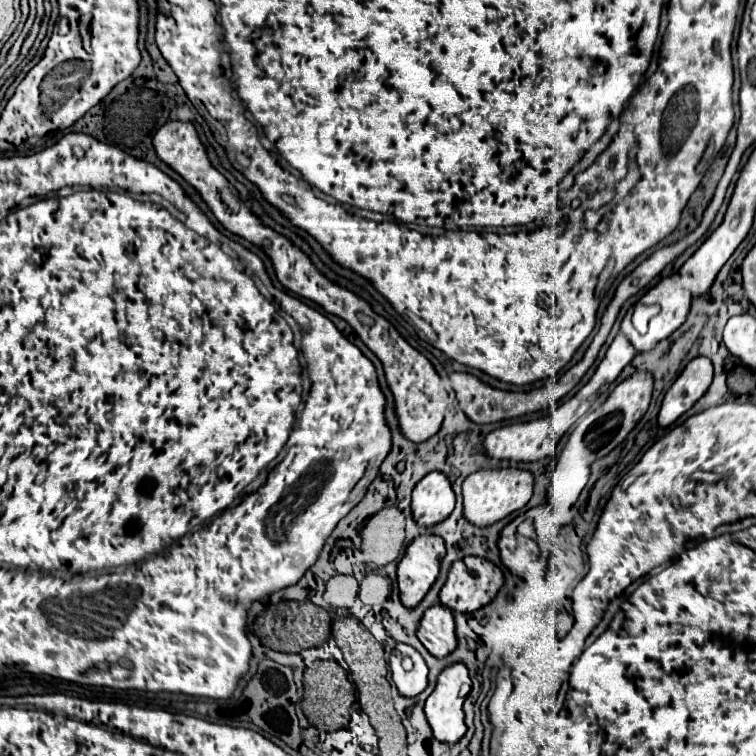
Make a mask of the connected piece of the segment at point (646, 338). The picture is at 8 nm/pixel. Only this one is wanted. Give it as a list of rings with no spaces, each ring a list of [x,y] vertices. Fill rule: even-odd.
[[[674,272],[674,274],[666,276],[666,278],[662,278],[656,286],[652,286],[652,288],[640,298],[640,302],[644,302],[644,304],[658,304],[658,306],[660,306],[660,312],[658,312],[658,314],[650,320],[650,324],[648,324],[648,334],[644,334],[644,336],[638,334],[636,328],[632,326],[628,314],[626,314],[624,320],[622,320],[622,328],[620,328],[620,332],[634,344],[634,348],[636,348],[638,352],[652,350],[652,348],[656,346],[656,342],[668,338],[668,336],[670,336],[670,334],[672,334],[672,332],[686,320],[686,314],[688,314],[688,308],[690,308],[690,300],[692,300],[692,294],[684,288],[680,274]]]

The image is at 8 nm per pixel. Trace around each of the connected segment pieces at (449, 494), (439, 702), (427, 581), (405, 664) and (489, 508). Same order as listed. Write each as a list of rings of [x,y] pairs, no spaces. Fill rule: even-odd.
[[[438,470],[428,472],[412,490],[412,514],[422,526],[432,526],[454,508],[454,492],[450,480]]]
[[[456,662],[442,670],[434,692],[426,700],[426,718],[434,730],[434,738],[454,744],[466,734],[462,704],[466,690],[470,690],[470,670],[466,664]]]
[[[420,534],[408,544],[398,564],[398,588],[404,606],[414,608],[424,598],[438,576],[444,552],[444,540],[434,534]]]
[[[396,644],[390,654],[390,670],[402,696],[418,696],[428,686],[428,666],[420,652],[410,644]]]
[[[496,468],[496,470],[478,470],[472,472],[462,482],[462,496],[464,496],[464,516],[476,526],[488,526],[498,522],[498,518],[508,516],[510,512],[522,508],[534,488],[534,474],[530,470],[520,468]]]

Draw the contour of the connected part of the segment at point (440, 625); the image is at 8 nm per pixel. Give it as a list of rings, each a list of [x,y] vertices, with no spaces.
[[[442,604],[430,606],[418,626],[418,640],[428,648],[430,654],[442,658],[452,648],[456,648],[456,634],[454,634],[454,614],[450,608]]]

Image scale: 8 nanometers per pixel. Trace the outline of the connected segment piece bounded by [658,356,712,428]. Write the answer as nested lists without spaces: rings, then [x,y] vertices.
[[[698,356],[692,362],[688,362],[662,400],[658,424],[662,428],[670,426],[678,416],[682,416],[688,408],[692,408],[692,404],[708,390],[710,382],[712,382],[710,358]]]

